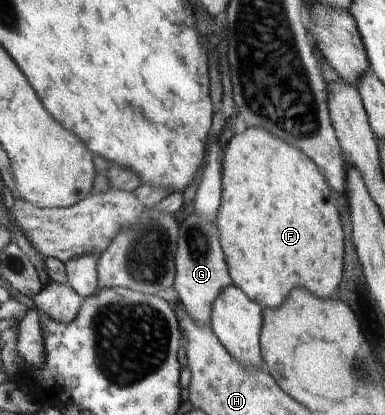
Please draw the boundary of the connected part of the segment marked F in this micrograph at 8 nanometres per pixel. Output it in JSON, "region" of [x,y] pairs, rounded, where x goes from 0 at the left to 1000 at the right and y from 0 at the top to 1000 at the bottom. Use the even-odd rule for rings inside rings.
{"region":[[[665,304],[608,323],[579,366],[564,557],[605,684],[683,742],[732,737],[758,694],[795,694],[821,718],[857,718],[894,665],[894,578],[873,477],[821,398],[769,352]]]}

